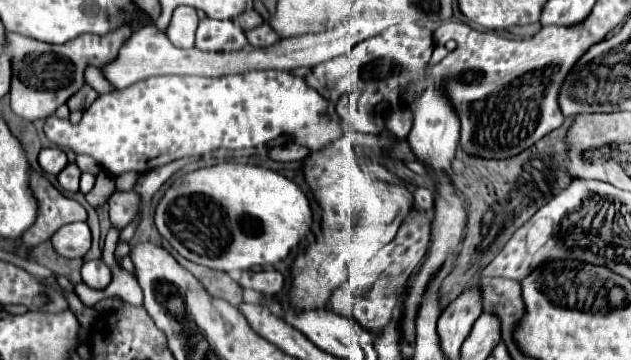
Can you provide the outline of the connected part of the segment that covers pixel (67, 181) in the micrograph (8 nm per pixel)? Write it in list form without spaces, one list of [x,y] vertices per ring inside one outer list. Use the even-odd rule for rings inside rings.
[[[70,162],[60,174],[58,174],[58,182],[60,182],[60,186],[64,188],[64,190],[70,190],[70,192],[78,192],[78,182],[80,182],[80,168],[74,164],[74,162]]]

